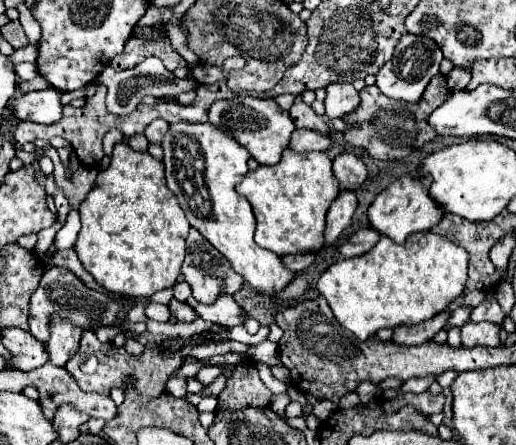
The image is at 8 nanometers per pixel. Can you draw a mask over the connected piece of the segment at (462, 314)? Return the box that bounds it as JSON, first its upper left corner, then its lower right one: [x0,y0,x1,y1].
[445,306,473,330]

